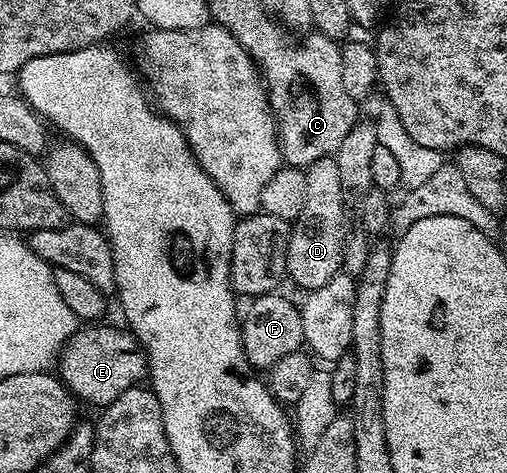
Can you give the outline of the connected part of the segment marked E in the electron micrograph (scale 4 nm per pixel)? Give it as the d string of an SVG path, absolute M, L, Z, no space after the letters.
M95 323L90 327L80 328L63 346L57 362L57 376L66 385L72 397L80 402L88 401L91 405L99 405L98 407L113 403L113 399L117 399L121 391L129 391L147 377L147 356L143 354L143 346L139 344L139 340L126 328L114 329L111 325L103 324Z

